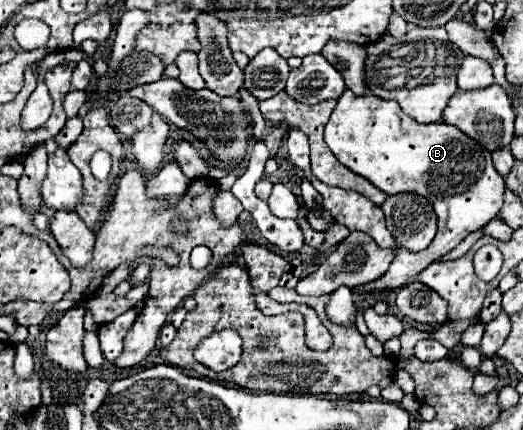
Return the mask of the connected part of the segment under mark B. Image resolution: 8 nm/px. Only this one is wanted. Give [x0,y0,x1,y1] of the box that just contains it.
[325,90,505,292]

